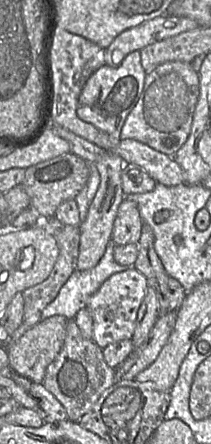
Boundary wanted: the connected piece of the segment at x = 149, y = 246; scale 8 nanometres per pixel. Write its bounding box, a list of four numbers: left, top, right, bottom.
[134,223,172,315]

